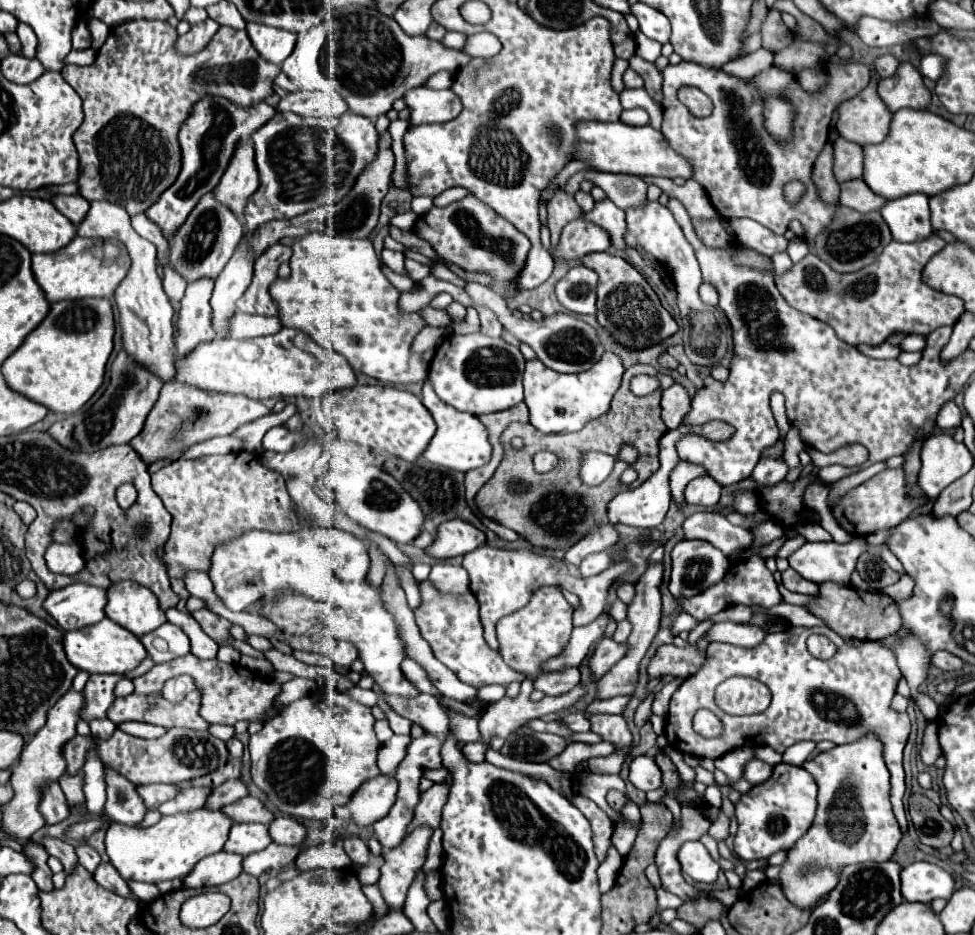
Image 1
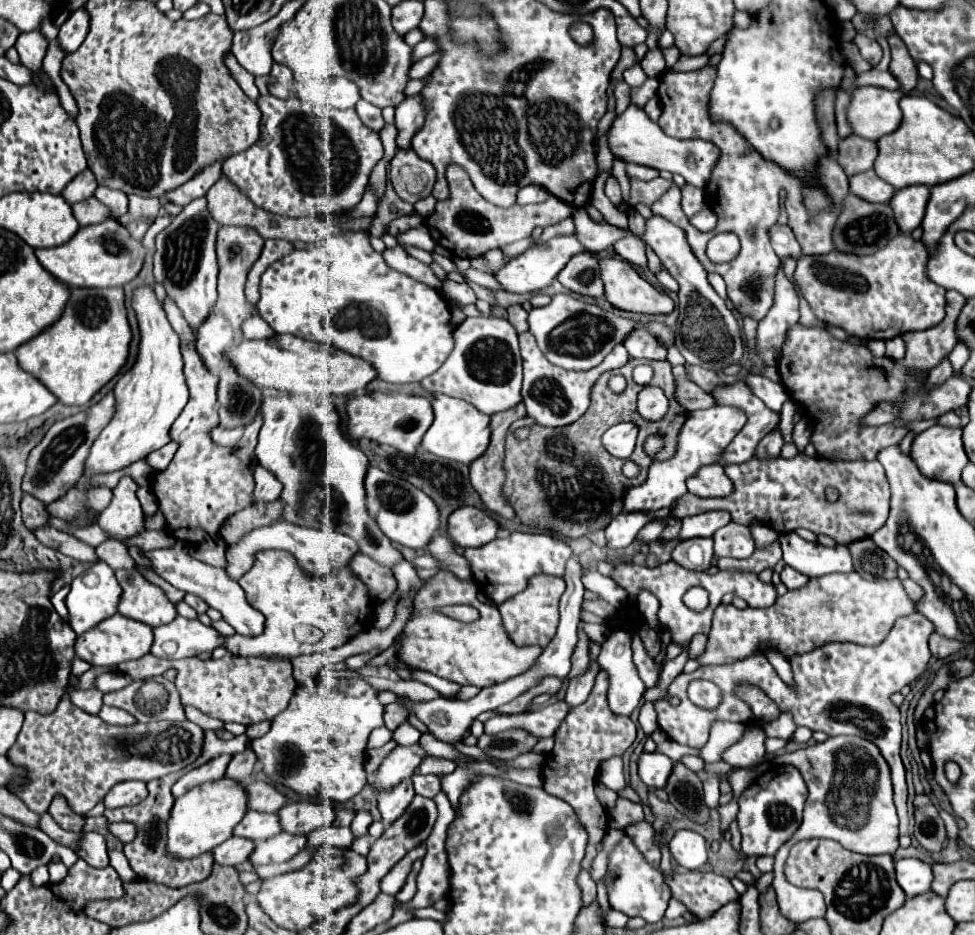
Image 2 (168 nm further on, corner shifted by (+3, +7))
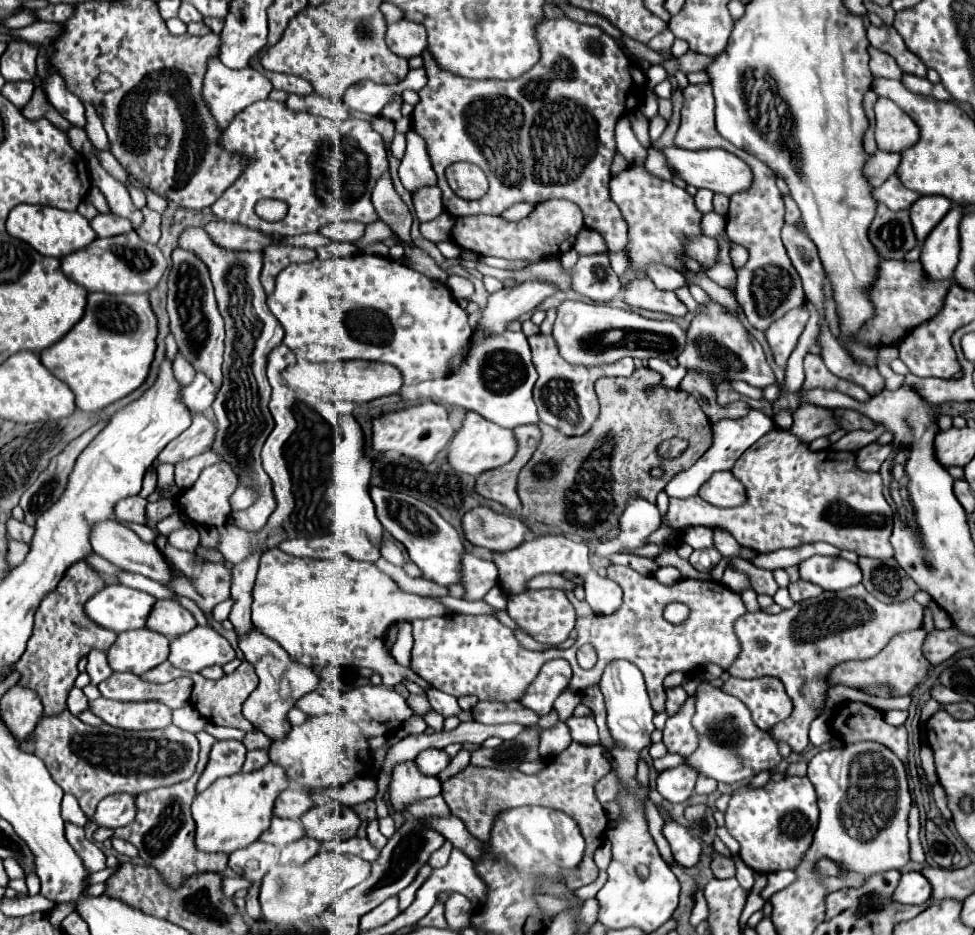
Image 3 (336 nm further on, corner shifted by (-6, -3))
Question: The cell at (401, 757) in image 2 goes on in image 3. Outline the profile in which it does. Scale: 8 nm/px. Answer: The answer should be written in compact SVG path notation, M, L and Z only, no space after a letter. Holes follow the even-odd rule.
M437 748L423 750L415 758L415 766L419 768L419 772L427 774L427 776L437 776L447 764L449 764L449 756L443 750L437 750Z

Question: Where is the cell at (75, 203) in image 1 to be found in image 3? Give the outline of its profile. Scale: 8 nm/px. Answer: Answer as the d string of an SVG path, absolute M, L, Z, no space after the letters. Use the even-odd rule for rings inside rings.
M97 214L91 220L91 228L95 230L97 236L117 236L117 234L125 234L133 230L127 218L115 216L115 214Z

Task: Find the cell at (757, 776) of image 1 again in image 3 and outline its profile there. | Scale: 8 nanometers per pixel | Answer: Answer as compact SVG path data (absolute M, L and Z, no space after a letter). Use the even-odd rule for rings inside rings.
M705 680L695 694L697 694L697 704L695 704L693 726L699 732L701 742L699 750L695 750L691 758L685 758L687 764L695 766L699 772L707 774L713 780L727 784L749 780L763 770L777 768L777 764L783 760L777 742L765 730L759 730L751 722L751 714L739 698L725 694L723 690L719 690L717 686Z

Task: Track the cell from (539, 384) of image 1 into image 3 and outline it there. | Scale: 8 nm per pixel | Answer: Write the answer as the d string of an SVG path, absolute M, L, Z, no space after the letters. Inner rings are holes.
M535 334L529 338L529 346L533 352L533 366L537 368L537 382L533 388L533 400L539 410L539 420L557 428L565 436L581 436L585 434L599 414L599 402L593 390L593 384L601 376L629 376L635 370L635 364L631 358L623 358L621 362L615 362L615 366L571 366L569 362L563 362L559 358L555 340L545 334Z

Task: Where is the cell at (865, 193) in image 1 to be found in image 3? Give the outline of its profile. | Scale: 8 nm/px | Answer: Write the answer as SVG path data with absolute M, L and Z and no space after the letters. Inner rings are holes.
M889 176L885 184L881 184L879 188L873 188L873 198L881 204L885 204L889 210L907 210L917 198L919 194L913 190L907 190L897 176Z

